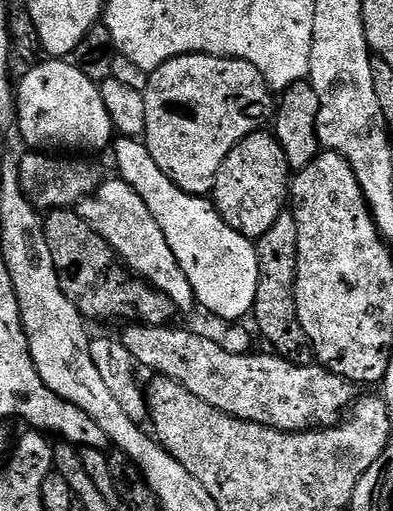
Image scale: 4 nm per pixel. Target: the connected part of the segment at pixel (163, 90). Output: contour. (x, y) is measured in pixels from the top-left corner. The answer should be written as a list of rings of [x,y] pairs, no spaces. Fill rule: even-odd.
[[[182,54],[179,58],[168,60],[163,66],[152,71],[148,80],[148,88],[144,91],[144,108],[146,109],[144,141],[148,152],[152,152],[152,160],[156,160],[156,164],[160,164],[160,172],[164,172],[164,176],[168,176],[168,180],[172,180],[172,184],[176,184],[184,192],[206,196],[213,191],[214,181],[220,172],[220,164],[224,164],[228,152],[232,152],[232,148],[236,148],[236,144],[243,142],[249,134],[259,133],[265,127],[262,125],[266,121],[269,123],[275,117],[276,98],[264,76],[260,74],[260,68],[256,68],[256,64],[248,64],[248,60],[217,58],[211,54]]]

